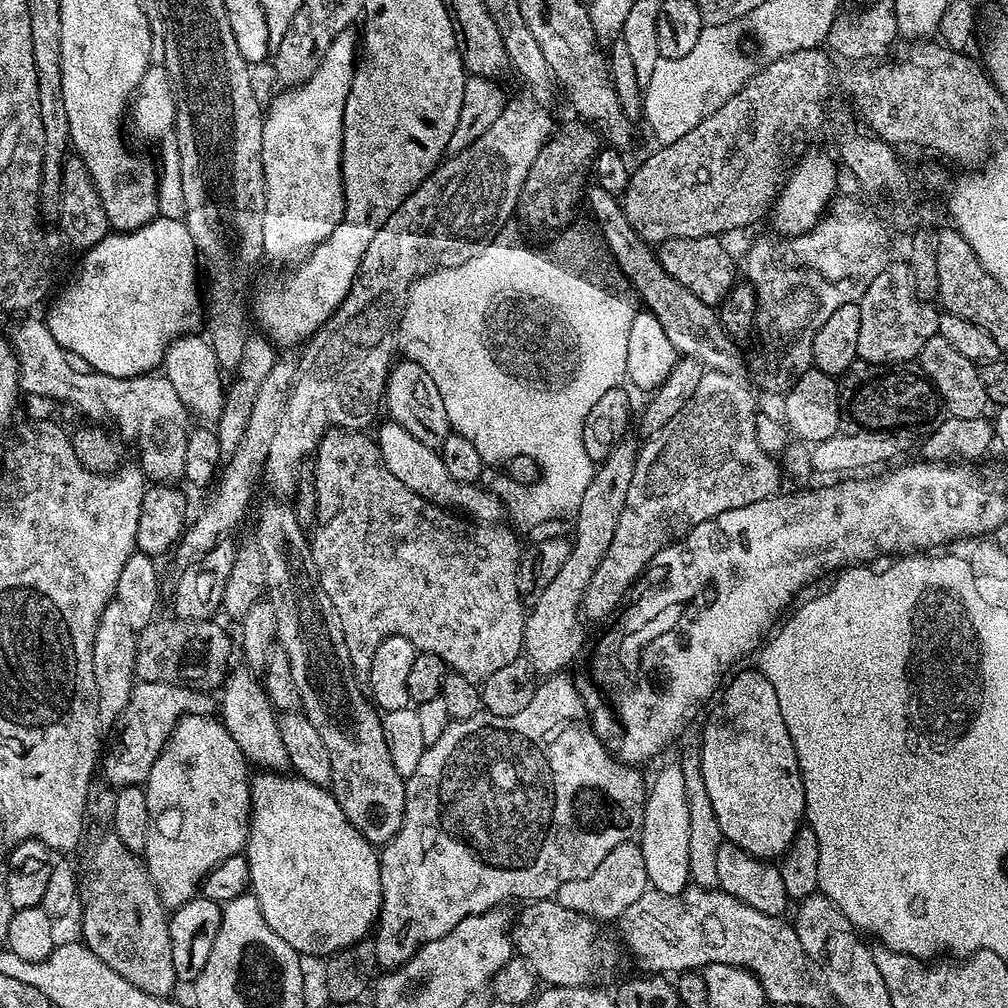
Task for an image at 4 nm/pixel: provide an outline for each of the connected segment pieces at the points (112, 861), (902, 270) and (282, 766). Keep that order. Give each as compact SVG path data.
M105 832L105 836L100 836L93 842L92 853L89 854L84 868L82 864L82 911L79 916L81 915L80 928L84 931L83 943L87 944L95 956L102 958L102 962L106 962L110 970L126 978L126 982L130 982L138 990L151 996L171 997L175 993L172 991L178 987L178 981L174 974L174 957L170 954L169 913L158 898L158 890L143 859L128 852L116 832Z
M890 262L866 290L860 301L862 326L858 328L858 357L868 364L900 366L903 360L915 361L920 351L940 331L941 313L935 303L927 304L916 287L916 280L907 263Z
M247 666L233 667L229 671L224 679L224 687L218 692L218 716L226 726L230 738L238 742L249 765L265 772L284 774L289 771L290 765L286 745L282 742L278 712L272 707L268 692L257 673L252 672Z

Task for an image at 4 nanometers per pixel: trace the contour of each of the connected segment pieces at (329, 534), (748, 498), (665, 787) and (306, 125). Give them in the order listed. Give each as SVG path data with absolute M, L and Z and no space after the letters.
M331 428L320 439L316 447L316 525L310 528L310 543L314 554L314 566L318 566L318 578L322 582L322 590L326 590L326 598L330 598L330 606L334 606L334 614L338 614L338 622L342 626L342 638L346 642L346 654L350 654L350 666L357 681L367 681L370 674L370 662L374 662L374 653L378 646L391 636L406 638L420 652L438 654L442 662L448 665L453 673L466 679L482 682L502 670L509 662L521 659L524 650L524 617L526 604L518 590L520 577L520 557L522 543L511 527L500 528L496 524L482 524L468 518L461 518L449 509L431 504L426 498L414 494L394 474L390 474L386 462L382 462L380 445L375 439L368 437L364 430L350 428Z
M675 416L673 420L662 425L655 435L648 438L648 441L643 441L640 455L636 457L634 478L630 478L630 490L626 490L626 506L622 506L622 518L618 518L618 530L614 530L614 542L610 542L610 550L606 550L606 558L602 558L602 563L598 566L598 570L594 570L594 578L590 578L590 586L584 595L582 612L589 621L600 620L603 616L608 615L611 617L613 613L625 603L624 595L627 594L628 587L643 574L644 567L646 567L648 563L651 565L660 551L664 548L671 548L672 545L684 537L691 528L698 526L702 522L706 522L710 518L714 518L718 514L722 514L726 510L738 510L738 506L750 506L750 502L768 500L771 496L777 495L777 493L781 491L780 478L782 479L782 472L778 467L777 461L775 464L775 462L772 461L773 457L769 455L768 452L762 456L724 456L724 452L716 452L716 456L704 456L704 444L708 444L708 440L704 440L704 432L700 432L700 420L692 420L692 416Z
M679 763L668 764L656 777L651 777L650 791L644 802L644 825L638 833L638 843L642 850L642 858L646 858L646 874L651 887L662 894L676 896L689 887L690 877L690 809L686 807L686 778L682 774Z
M349 30L338 34L326 50L326 58L309 80L289 87L272 100L264 112L262 126L262 166L266 178L266 219L262 226L264 255L284 266L295 266L305 260L330 234L344 217L344 183L342 182L342 126L346 94L358 63L358 36Z

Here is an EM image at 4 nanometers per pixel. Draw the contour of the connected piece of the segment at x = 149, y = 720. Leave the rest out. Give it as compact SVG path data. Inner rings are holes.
M142 680L133 684L130 702L124 707L124 713L118 721L120 737L117 738L112 753L102 760L105 778L115 786L147 785L150 766L158 762L162 750L168 745L168 739L172 737L176 723L189 714L208 714L213 711L214 700L208 696L211 695L207 691L175 682L159 684Z

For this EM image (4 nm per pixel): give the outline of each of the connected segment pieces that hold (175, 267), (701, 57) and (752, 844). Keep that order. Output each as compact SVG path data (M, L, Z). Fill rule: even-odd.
M157 215L149 224L133 232L113 231L102 242L87 249L80 260L76 277L60 292L46 315L50 334L65 352L78 354L93 372L119 380L143 376L159 369L166 350L177 336L191 333L202 320L202 292L196 289L198 253L183 219Z
M756 8L739 21L705 25L694 49L683 57L660 57L654 66L653 77L644 86L643 100L644 122L659 145L676 142L746 87L754 67L738 50L745 36L752 36L755 29Z
M759 670L739 672L723 685L704 724L704 737L698 740L702 782L706 782L725 841L759 860L772 862L784 855L805 823L802 774L794 754L794 742L790 742L790 730L786 730L786 722L782 722L782 709L778 707L774 686L770 686Z

